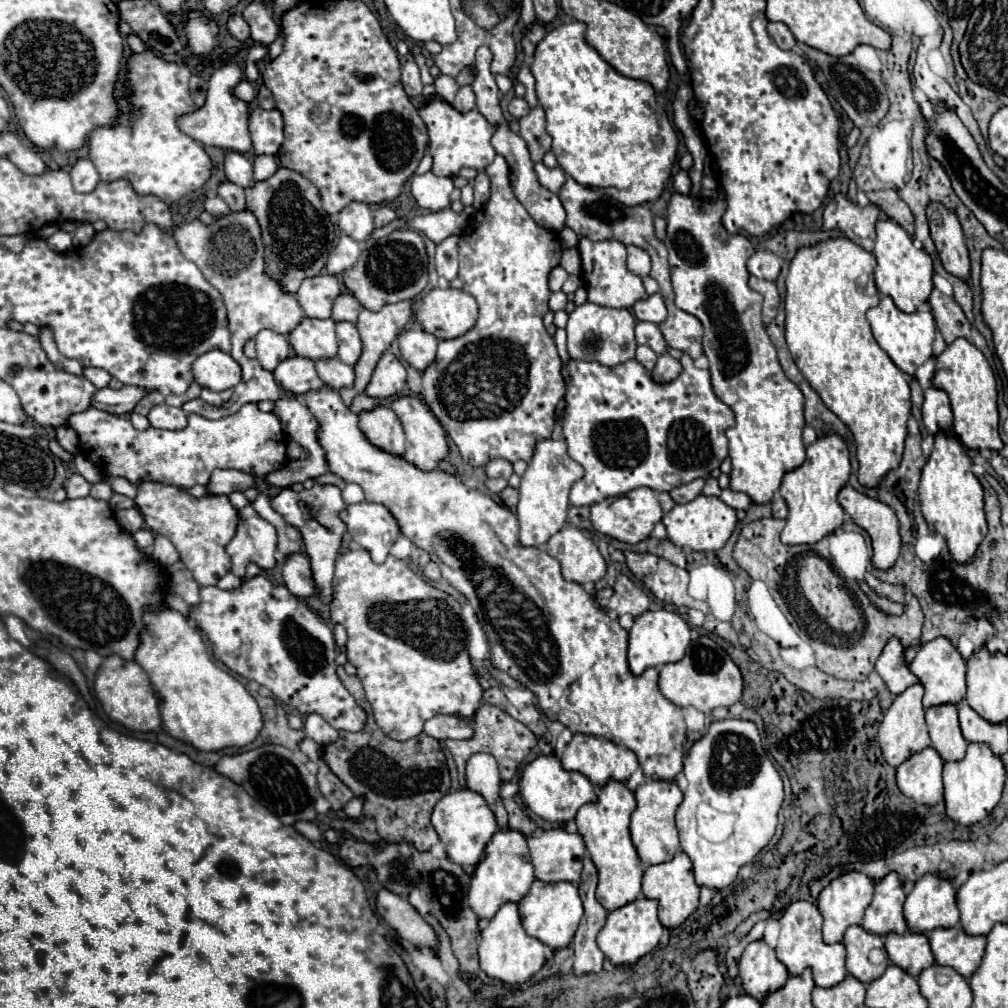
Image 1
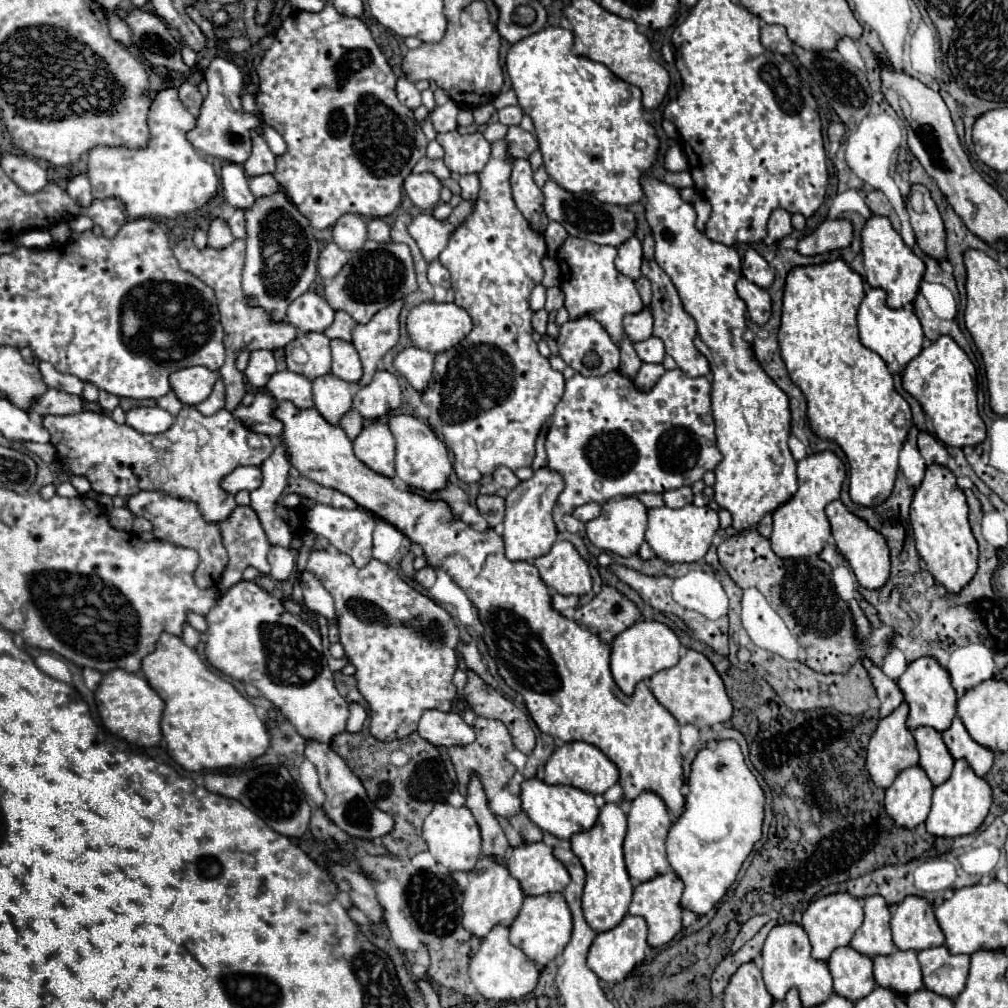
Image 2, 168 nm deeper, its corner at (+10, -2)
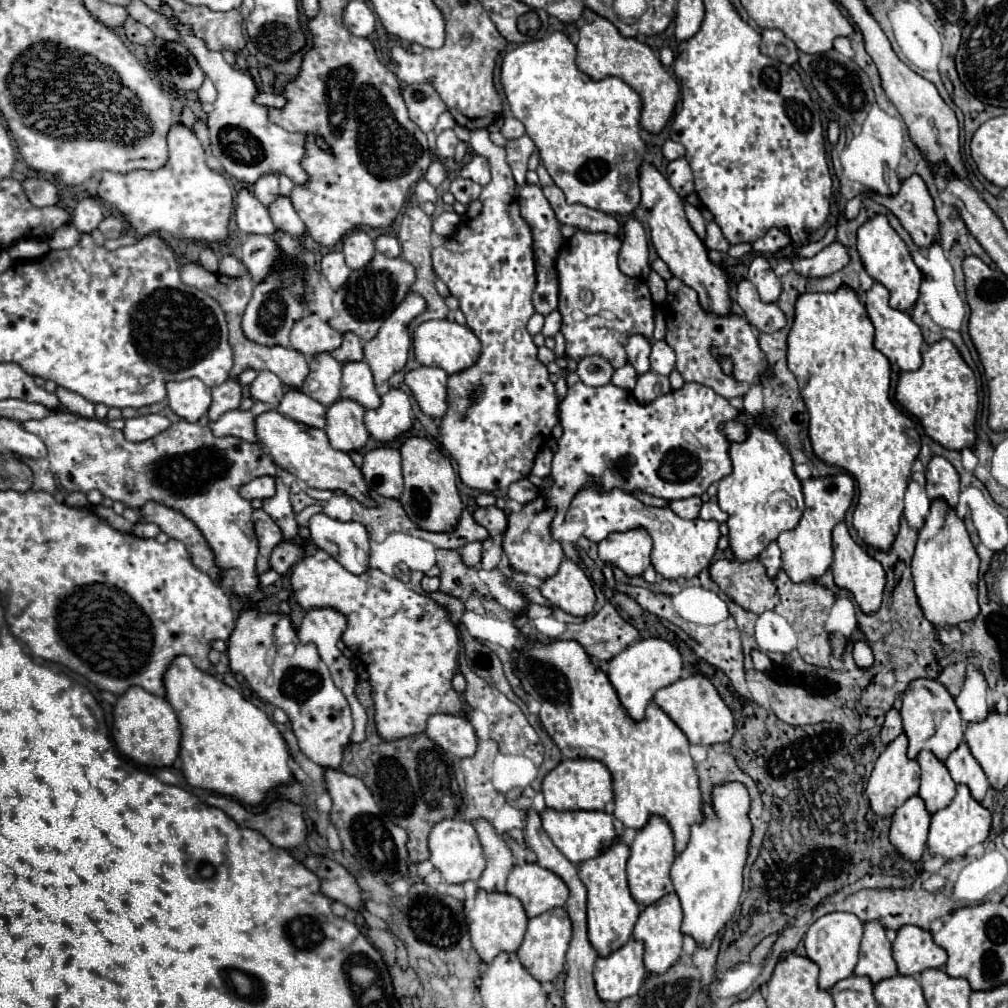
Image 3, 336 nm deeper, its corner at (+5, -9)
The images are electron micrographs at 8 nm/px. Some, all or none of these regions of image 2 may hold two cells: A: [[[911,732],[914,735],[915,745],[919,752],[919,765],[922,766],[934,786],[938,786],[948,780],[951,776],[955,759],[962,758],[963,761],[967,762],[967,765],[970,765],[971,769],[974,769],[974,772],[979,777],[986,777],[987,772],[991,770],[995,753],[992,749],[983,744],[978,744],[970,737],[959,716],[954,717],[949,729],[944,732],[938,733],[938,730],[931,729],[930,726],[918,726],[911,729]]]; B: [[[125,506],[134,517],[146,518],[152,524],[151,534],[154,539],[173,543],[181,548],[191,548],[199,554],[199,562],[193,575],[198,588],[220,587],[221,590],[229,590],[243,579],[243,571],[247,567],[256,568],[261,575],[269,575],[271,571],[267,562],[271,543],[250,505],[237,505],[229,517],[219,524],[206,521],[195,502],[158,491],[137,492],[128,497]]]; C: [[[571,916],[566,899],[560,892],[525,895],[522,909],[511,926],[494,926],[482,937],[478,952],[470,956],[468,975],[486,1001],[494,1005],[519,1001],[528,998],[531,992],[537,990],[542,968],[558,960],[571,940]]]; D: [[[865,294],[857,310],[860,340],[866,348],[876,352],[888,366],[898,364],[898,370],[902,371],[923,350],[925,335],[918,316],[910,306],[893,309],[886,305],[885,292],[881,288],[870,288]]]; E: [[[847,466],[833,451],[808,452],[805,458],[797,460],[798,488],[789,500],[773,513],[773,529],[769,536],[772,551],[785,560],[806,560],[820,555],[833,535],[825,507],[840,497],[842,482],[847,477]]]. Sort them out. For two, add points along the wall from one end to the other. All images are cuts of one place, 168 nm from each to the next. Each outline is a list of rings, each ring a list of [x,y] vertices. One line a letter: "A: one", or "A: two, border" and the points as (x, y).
A: two, border (941, 733), (942, 741), (949, 753), (955, 758)
B: two, border (219, 524), (221, 541), (227, 553), (228, 561), (217, 586)
C: two, border (509, 927), (508, 939), (541, 968)
D: one
E: one

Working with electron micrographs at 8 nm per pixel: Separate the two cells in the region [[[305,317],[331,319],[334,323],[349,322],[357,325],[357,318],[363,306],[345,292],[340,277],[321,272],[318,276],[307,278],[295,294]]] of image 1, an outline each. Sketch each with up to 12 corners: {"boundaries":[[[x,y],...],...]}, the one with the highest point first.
{"boundaries":[[[321,272],[295,294],[305,317],[331,319],[345,292],[340,277]],[[343,292],[333,305],[331,320],[357,325],[363,306]]]}

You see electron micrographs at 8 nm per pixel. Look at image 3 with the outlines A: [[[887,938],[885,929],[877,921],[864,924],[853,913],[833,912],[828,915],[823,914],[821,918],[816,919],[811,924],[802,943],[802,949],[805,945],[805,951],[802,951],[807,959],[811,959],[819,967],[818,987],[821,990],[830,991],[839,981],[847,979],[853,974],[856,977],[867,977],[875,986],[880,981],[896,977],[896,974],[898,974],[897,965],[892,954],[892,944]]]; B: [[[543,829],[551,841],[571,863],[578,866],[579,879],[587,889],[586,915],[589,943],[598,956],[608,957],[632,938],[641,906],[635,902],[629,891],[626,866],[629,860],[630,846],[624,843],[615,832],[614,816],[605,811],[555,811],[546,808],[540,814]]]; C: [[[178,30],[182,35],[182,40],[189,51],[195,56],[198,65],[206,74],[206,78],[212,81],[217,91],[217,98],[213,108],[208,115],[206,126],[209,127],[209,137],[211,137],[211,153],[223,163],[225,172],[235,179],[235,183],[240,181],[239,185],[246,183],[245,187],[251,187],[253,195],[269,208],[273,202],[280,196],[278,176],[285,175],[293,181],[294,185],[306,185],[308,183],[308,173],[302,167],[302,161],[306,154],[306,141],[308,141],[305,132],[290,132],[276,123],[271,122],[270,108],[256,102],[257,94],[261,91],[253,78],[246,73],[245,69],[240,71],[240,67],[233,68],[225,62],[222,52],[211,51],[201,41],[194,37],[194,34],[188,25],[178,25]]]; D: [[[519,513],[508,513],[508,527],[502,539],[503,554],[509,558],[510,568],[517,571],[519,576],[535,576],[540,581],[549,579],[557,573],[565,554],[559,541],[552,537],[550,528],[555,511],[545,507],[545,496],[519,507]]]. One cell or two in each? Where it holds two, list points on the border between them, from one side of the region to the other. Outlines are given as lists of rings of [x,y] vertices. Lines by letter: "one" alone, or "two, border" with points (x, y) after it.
A: two, border (864, 924), (857, 961), (852, 970), (854, 973)
B: two, border (618, 836), (597, 856), (584, 860), (577, 865)
C: two, border (277, 176), (273, 172), (265, 173), (250, 186)
D: one

